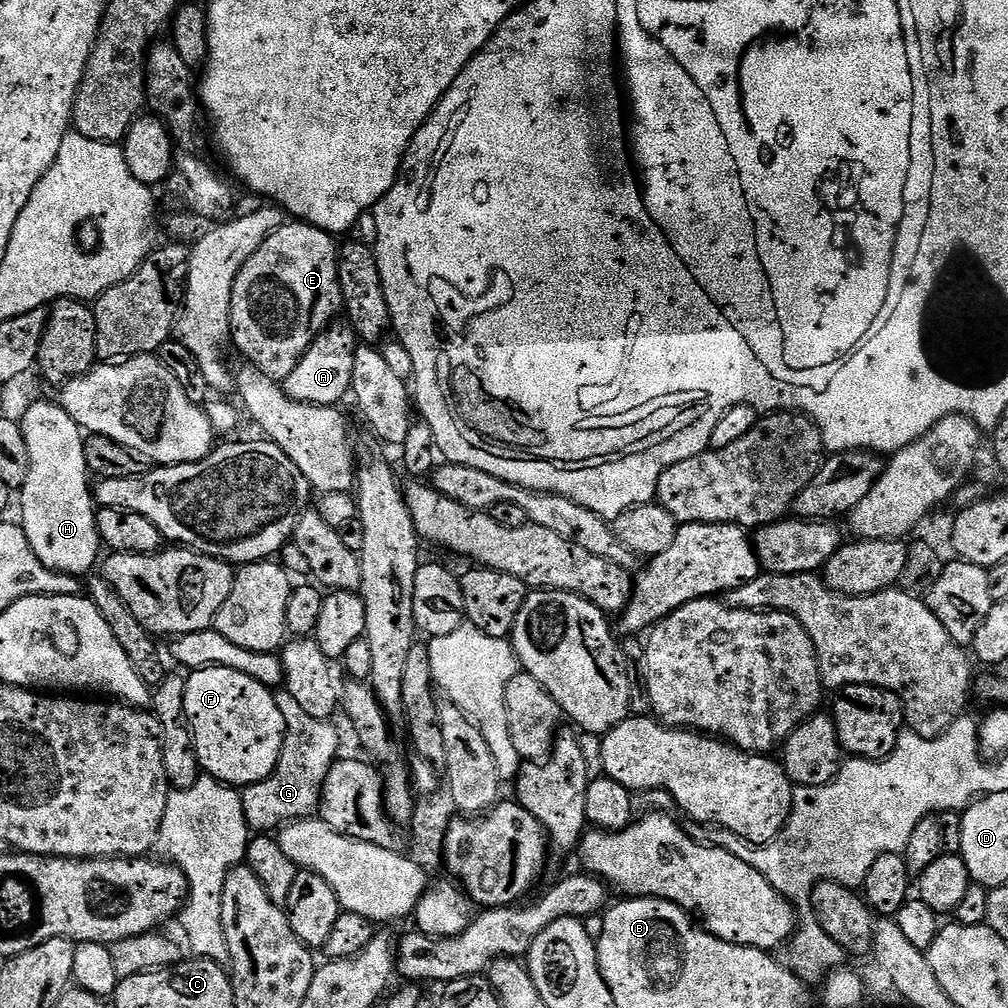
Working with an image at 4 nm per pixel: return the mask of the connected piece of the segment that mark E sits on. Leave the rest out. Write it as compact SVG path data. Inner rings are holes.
M285 222L254 250L234 282L231 343L236 343L251 367L277 382L283 382L298 366L308 347L341 311L338 244L332 240L312 224Z

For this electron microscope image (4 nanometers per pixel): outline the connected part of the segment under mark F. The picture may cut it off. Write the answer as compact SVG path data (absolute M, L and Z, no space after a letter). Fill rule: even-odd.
M229 668L193 671L186 679L184 718L192 734L192 745L196 748L200 767L211 779L229 786L247 786L262 782L276 769L284 745L286 722L282 718L282 710L278 710L273 689L262 686L262 682L254 682L254 678L246 678L246 674L238 674L238 670Z

